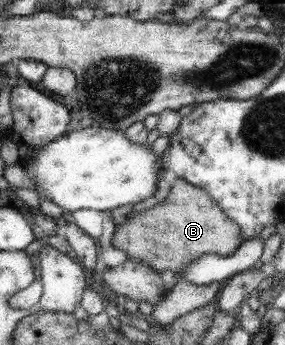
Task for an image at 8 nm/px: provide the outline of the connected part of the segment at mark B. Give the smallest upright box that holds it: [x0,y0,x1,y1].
[111,178,246,275]

